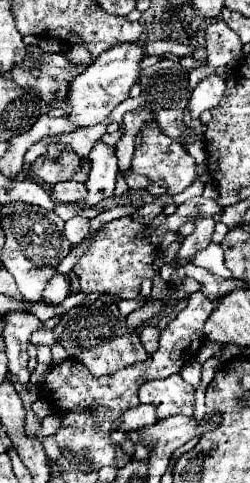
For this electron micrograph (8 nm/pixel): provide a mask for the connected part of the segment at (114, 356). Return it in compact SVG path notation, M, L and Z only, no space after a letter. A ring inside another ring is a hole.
M117 303L77 305L67 311L53 329L57 343L67 351L69 359L83 363L93 375L111 375L123 367L145 361L149 355L143 349L137 331L127 329L127 317L119 313Z

